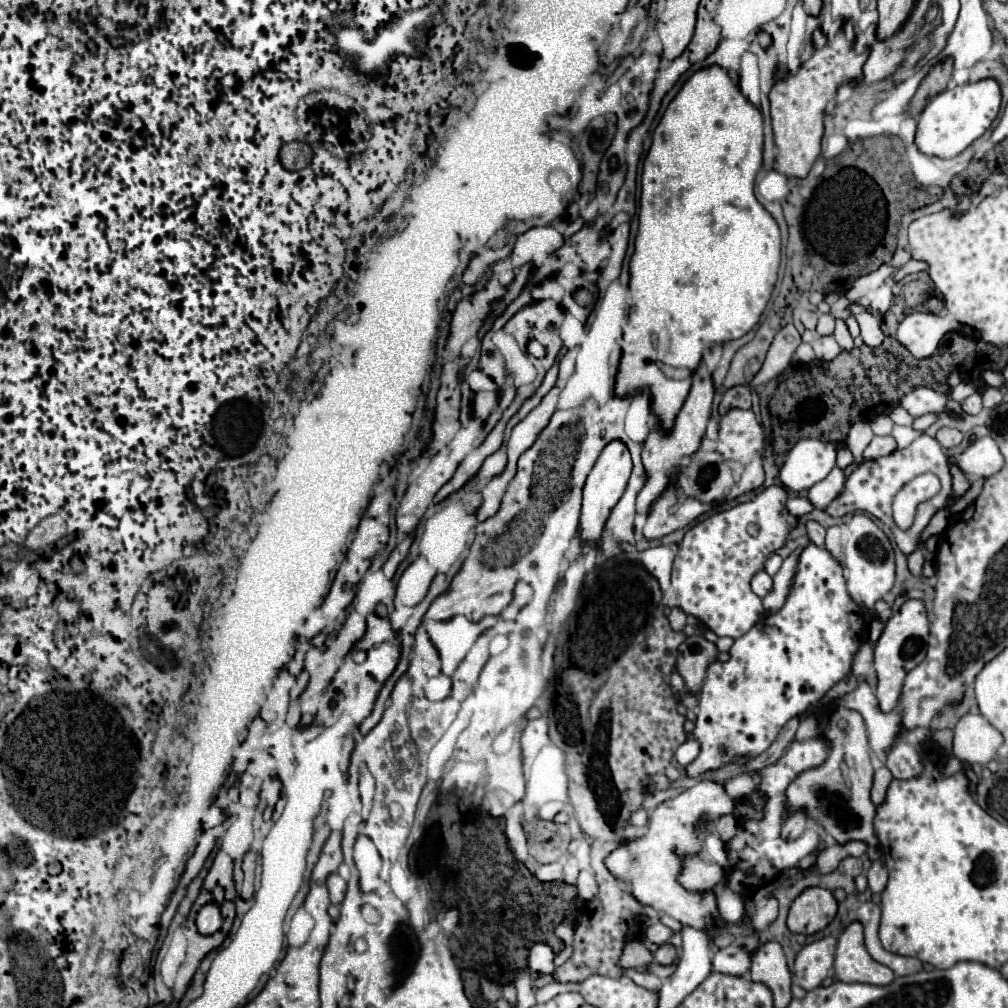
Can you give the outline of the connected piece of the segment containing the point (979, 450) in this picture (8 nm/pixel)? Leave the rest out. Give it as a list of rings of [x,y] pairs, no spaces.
[[[985,436],[985,438],[977,438],[971,446],[967,446],[957,456],[957,464],[967,476],[987,478],[999,472],[1005,460],[997,442],[991,436]]]

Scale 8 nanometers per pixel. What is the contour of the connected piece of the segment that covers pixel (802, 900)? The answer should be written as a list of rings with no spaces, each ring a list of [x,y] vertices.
[[[821,886],[805,888],[791,904],[787,926],[797,934],[815,934],[823,930],[837,914],[837,900],[831,890]]]

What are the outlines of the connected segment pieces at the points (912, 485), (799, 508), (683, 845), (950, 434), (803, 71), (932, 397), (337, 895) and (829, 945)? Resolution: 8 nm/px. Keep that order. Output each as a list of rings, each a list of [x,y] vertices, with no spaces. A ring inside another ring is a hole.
[[[921,474],[921,476],[917,476],[917,478],[913,478],[909,484],[905,484],[899,492],[897,492],[897,496],[895,496],[895,500],[893,500],[893,518],[895,518],[895,522],[901,526],[901,528],[909,528],[911,526],[911,514],[915,514],[915,508],[921,504],[921,502],[925,502],[925,496],[929,496],[929,498],[933,498],[935,494],[933,494],[933,490],[935,490],[935,486],[937,486],[937,492],[939,492],[939,478],[937,478],[937,484],[935,484],[935,478],[937,476],[933,476],[933,474]]]
[[[801,496],[787,500],[787,510],[789,510],[791,514],[805,516],[805,514],[809,514],[813,508],[815,508],[815,506],[813,506],[813,504],[811,504],[807,498],[801,498]]]
[[[699,780],[699,784],[695,784],[693,788],[683,790],[677,798],[667,800],[659,808],[655,808],[655,812],[649,816],[647,836],[623,842],[607,856],[605,864],[619,880],[629,884],[631,894],[641,904],[653,906],[657,912],[679,920],[683,926],[707,928],[707,932],[711,932],[711,938],[715,938],[723,934],[711,928],[711,924],[721,918],[715,890],[711,888],[711,892],[703,892],[703,896],[699,896],[699,892],[687,892],[687,888],[679,884],[679,868],[683,868],[683,856],[691,856],[691,852],[701,852],[703,832],[707,832],[721,816],[731,814],[733,806],[733,798],[729,798],[721,782]],[[699,816],[711,816],[711,824],[707,824],[703,832],[695,828],[695,820],[699,820]]]
[[[941,428],[935,438],[937,438],[937,442],[943,448],[955,448],[955,444],[957,444],[957,430],[955,428]]]
[[[837,32],[831,46],[817,50],[795,76],[785,76],[772,87],[769,93],[770,114],[773,118],[773,132],[777,144],[775,170],[787,178],[807,178],[815,158],[821,154],[823,138],[823,114],[829,100],[833,100],[835,90],[849,78],[861,78],[861,66],[867,60],[867,50],[855,54],[843,32]]]
[[[917,388],[899,400],[899,406],[905,408],[911,416],[923,416],[929,412],[941,412],[943,402],[947,402],[947,394],[939,394],[931,388]]]
[[[331,874],[327,878],[327,888],[329,888],[329,898],[331,898],[331,904],[339,906],[345,898],[345,890],[347,890],[347,884],[345,880],[339,876],[339,874]]]
[[[831,934],[803,946],[797,952],[793,974],[801,988],[805,990],[817,988],[829,976],[829,970],[833,968],[835,944],[837,944],[837,936]]]

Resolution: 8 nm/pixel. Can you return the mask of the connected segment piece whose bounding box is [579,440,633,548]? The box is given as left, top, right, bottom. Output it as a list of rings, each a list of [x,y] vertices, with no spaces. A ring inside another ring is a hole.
[[[615,440],[603,448],[603,452],[597,458],[593,470],[589,472],[585,488],[583,488],[583,508],[581,508],[581,518],[579,518],[579,536],[581,536],[583,544],[595,544],[599,548],[605,522],[625,492],[625,486],[627,486],[627,480],[631,474],[631,466],[633,466],[631,456],[623,442]]]

